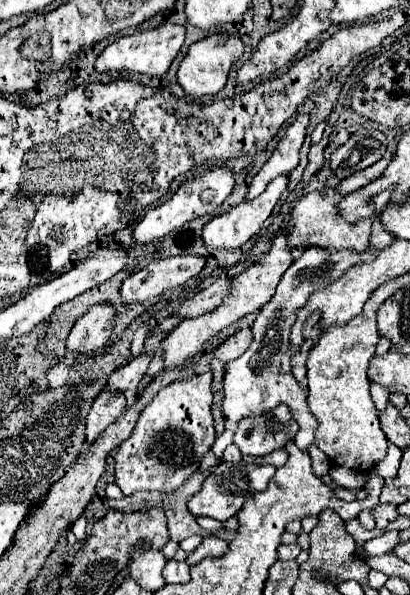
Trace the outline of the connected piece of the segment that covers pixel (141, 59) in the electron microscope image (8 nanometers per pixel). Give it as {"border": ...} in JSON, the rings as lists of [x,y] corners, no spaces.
{"border":[[[163,23],[157,29],[145,29],[127,37],[119,37],[97,57],[95,71],[97,73],[119,71],[119,73],[137,73],[145,77],[163,77],[169,71],[171,61],[177,57],[183,39],[185,39],[185,29],[173,23]]]}

